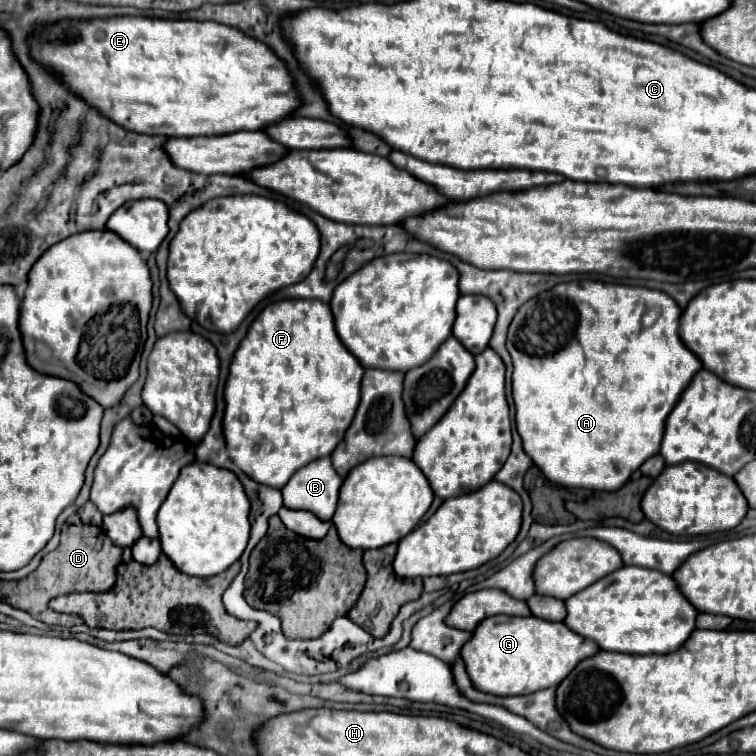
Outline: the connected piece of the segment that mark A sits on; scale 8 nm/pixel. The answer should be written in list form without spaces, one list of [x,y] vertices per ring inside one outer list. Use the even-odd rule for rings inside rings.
[[[561,282],[549,292],[541,292],[533,300],[527,300],[521,310],[517,310],[509,334],[507,334],[507,350],[513,358],[513,400],[517,408],[517,432],[523,440],[523,448],[535,466],[549,478],[551,482],[567,488],[587,488],[587,490],[619,490],[629,476],[653,454],[661,448],[665,418],[669,416],[671,408],[677,404],[681,392],[689,386],[691,378],[701,370],[701,360],[681,342],[679,338],[679,318],[681,308],[669,298],[665,292],[649,290],[643,286],[629,286],[624,284],[610,284],[604,282]]]

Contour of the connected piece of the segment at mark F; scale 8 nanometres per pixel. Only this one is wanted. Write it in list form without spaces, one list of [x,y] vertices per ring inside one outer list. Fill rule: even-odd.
[[[284,299],[277,302],[270,303],[267,308],[261,310],[261,314],[251,322],[247,336],[241,340],[237,352],[231,358],[229,364],[229,376],[225,382],[225,390],[223,390],[223,398],[225,398],[225,416],[223,416],[223,436],[227,442],[227,450],[229,456],[233,460],[233,464],[237,464],[237,468],[241,468],[249,478],[253,478],[259,484],[267,484],[271,488],[283,488],[289,478],[303,468],[305,464],[329,456],[337,444],[343,440],[345,430],[349,428],[355,410],[359,406],[359,386],[361,386],[361,376],[363,376],[365,368],[359,364],[359,360],[349,354],[349,350],[341,344],[335,326],[333,326],[333,316],[331,316],[331,308],[329,304],[321,304],[321,300],[316,299]]]

